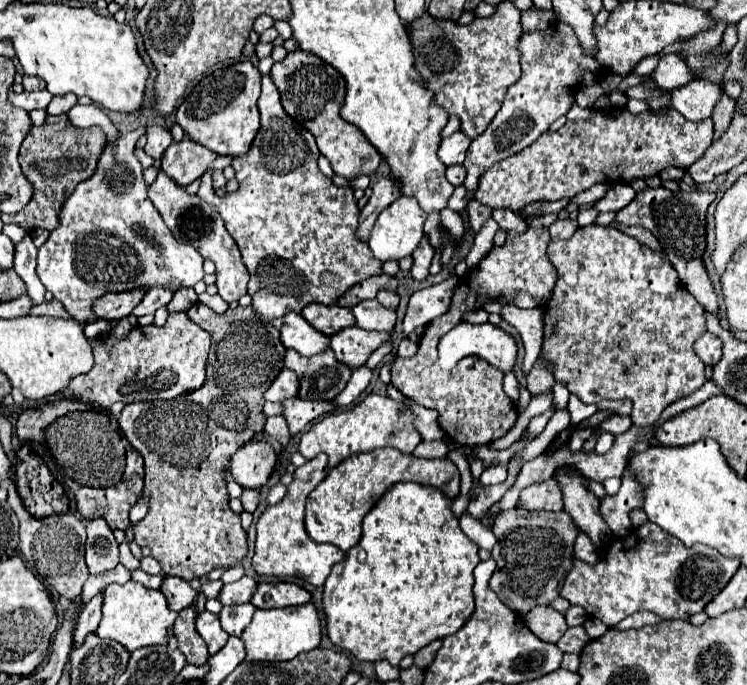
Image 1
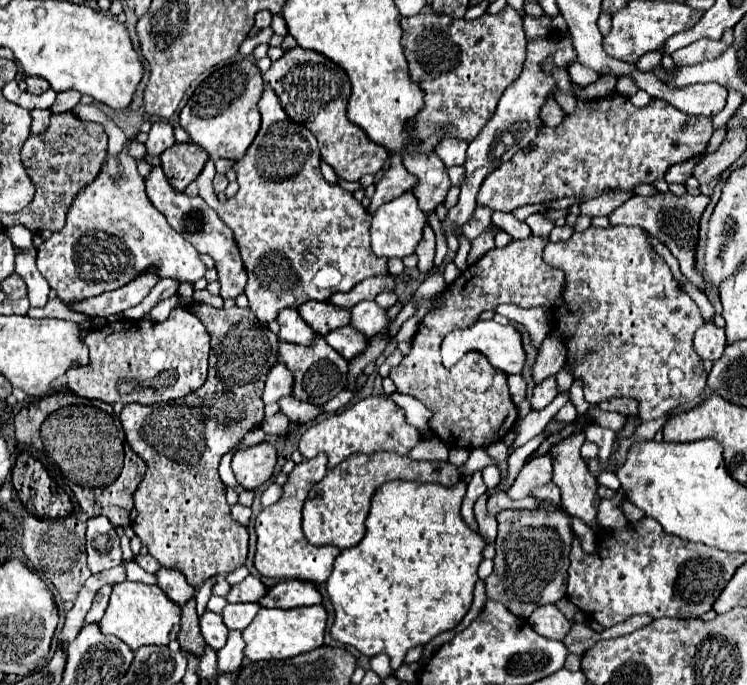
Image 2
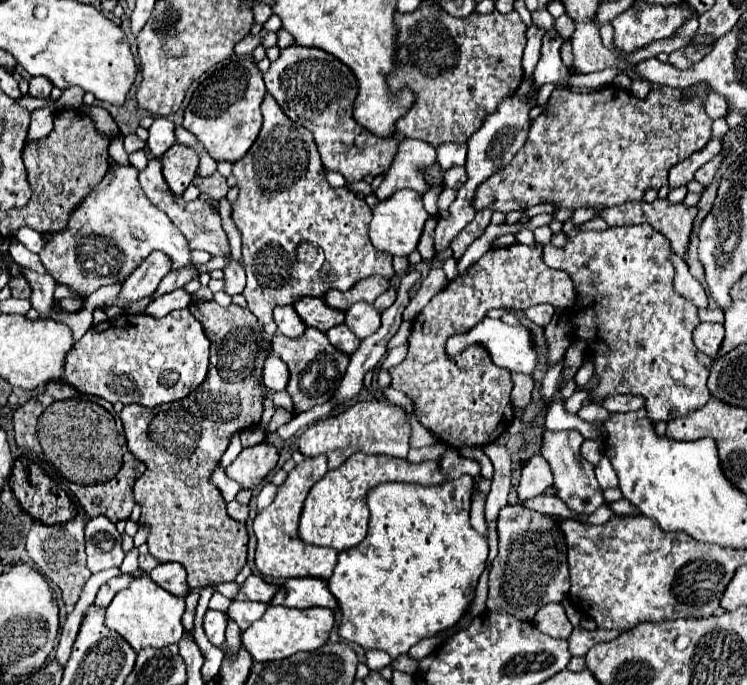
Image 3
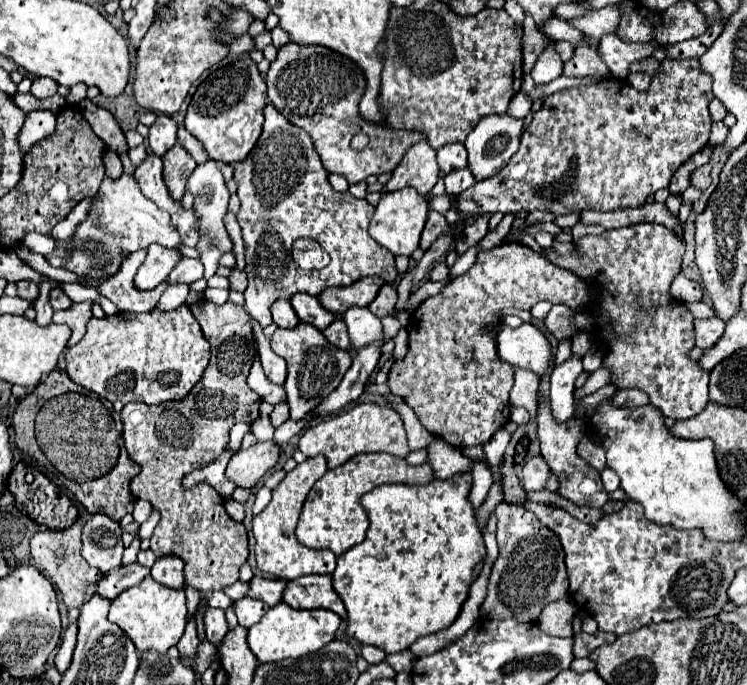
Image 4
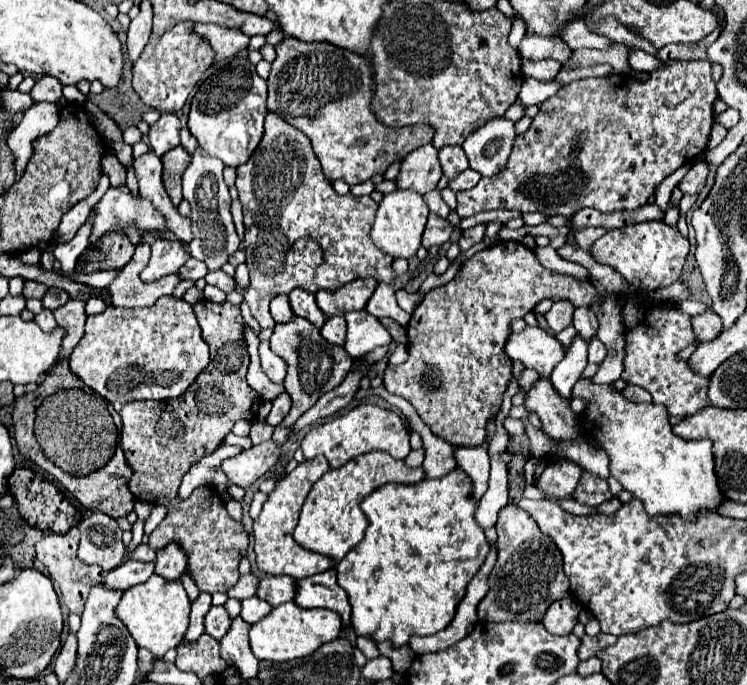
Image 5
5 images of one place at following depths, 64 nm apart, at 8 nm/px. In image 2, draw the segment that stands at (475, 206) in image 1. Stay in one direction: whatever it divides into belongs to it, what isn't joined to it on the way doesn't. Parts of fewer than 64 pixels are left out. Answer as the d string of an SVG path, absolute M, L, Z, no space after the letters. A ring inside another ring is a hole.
M478 206L476 212L474 212L474 216L472 216L472 220L470 220L468 224L462 226L464 236L466 236L468 240L478 238L478 236L480 236L480 234L490 226L490 216L492 216L492 210Z

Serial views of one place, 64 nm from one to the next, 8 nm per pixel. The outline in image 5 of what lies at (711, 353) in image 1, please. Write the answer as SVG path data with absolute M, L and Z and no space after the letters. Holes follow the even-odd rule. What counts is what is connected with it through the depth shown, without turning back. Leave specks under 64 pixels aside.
M706 308L706 312L692 316L692 328L700 342L708 342L720 334L722 322L720 322L720 316L712 308Z

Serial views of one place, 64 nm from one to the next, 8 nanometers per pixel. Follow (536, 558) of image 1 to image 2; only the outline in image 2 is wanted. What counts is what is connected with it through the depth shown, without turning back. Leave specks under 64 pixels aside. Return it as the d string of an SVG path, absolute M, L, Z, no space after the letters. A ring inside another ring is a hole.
M502 510L498 516L494 570L486 578L488 598L504 604L512 614L528 620L544 604L556 604L566 596L568 554L572 542L570 516L544 510Z

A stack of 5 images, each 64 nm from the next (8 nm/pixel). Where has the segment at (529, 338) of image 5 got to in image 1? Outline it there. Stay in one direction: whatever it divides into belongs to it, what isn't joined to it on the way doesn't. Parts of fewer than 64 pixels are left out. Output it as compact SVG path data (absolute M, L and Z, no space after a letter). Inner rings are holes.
M462 322L460 326L456 326L448 334L444 334L444 338L440 338L438 356L440 356L440 366L446 372L450 372L464 356L480 356L494 368L498 368L502 372L512 372L512 368L516 366L516 360L518 360L518 344L512 334L504 332L502 328L498 328L490 322L486 322L486 324Z

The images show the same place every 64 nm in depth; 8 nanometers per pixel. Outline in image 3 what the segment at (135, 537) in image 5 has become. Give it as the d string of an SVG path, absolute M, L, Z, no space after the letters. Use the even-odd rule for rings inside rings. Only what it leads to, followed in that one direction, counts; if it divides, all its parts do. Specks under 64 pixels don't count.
M135 547L132 548L130 552L126 552L126 558L124 558L120 570L126 572L126 574L134 574L134 572L138 572L138 557L139 551Z

